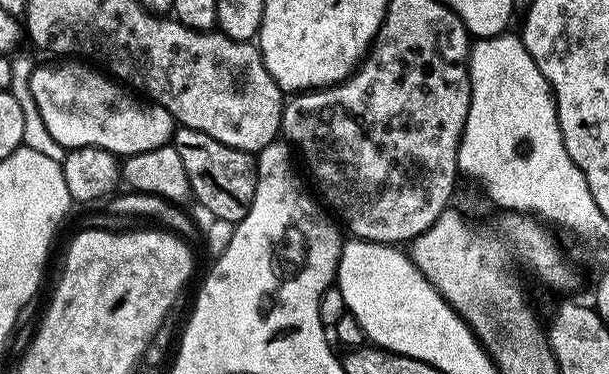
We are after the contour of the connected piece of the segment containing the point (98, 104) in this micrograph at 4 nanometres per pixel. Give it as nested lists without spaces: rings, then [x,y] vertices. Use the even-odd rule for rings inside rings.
[[[63,60],[60,62],[63,62],[60,66],[36,65],[29,80],[29,88],[33,100],[37,104],[37,112],[41,112],[41,120],[45,120],[45,128],[49,128],[49,133],[52,134],[53,140],[57,140],[57,144],[68,148],[92,146],[107,150],[114,156],[126,156],[137,152],[149,152],[153,148],[161,148],[174,139],[177,123],[175,117],[168,110],[147,100],[138,102],[135,99],[138,97],[124,89],[118,81],[112,80],[106,73],[92,68],[82,61]]]

